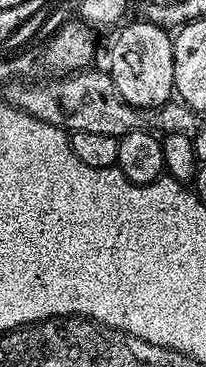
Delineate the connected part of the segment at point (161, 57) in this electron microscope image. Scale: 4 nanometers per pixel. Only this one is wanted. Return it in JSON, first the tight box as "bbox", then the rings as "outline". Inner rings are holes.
{"bbox":[107,22,174,109],"outline":[[[126,22],[116,32],[117,40],[109,51],[107,74],[123,101],[142,109],[156,109],[174,98],[173,40],[170,32],[154,23]]]}

